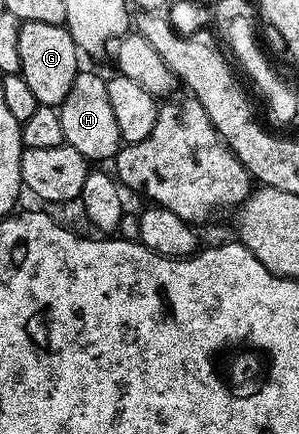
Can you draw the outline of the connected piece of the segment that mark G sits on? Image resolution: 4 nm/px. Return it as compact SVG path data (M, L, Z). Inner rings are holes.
M45 21L21 22L19 39L21 69L19 74L25 77L33 97L37 97L40 107L58 108L69 97L73 81L79 75L81 52L73 37L64 25L45 25Z

